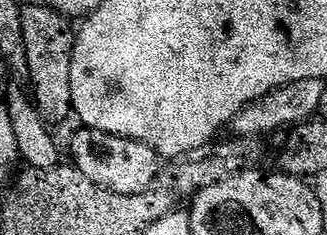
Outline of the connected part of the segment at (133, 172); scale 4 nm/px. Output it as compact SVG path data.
M80 126L78 130L71 139L71 155L75 158L72 159L73 166L85 173L89 181L118 195L140 195L159 178L161 157L149 145L92 127Z

